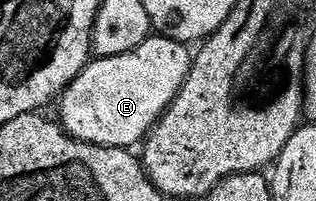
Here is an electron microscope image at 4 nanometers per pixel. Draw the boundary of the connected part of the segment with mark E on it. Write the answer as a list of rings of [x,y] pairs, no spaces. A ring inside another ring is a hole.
[[[155,34],[153,37],[146,39],[144,45],[140,45],[132,53],[124,53],[120,57],[108,57],[107,59],[95,58],[93,61],[87,63],[86,68],[80,73],[80,77],[76,77],[76,81],[68,84],[66,90],[60,96],[60,104],[62,103],[60,122],[62,127],[74,139],[79,139],[92,145],[100,145],[101,147],[125,147],[127,149],[137,148],[145,140],[146,136],[149,135],[151,129],[156,126],[163,113],[170,108],[171,101],[177,97],[178,91],[182,87],[182,82],[188,77],[191,62],[192,51],[187,44],[178,43],[175,39],[165,39],[165,37],[159,34]]]

